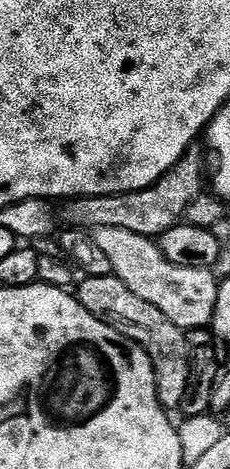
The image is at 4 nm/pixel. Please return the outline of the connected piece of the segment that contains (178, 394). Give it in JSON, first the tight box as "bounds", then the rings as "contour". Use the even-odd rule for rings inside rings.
{"bounds":[76,273,190,403],"contour":[[[113,273],[95,278],[83,277],[76,286],[78,305],[88,308],[96,320],[116,328],[121,334],[129,336],[134,343],[148,352],[154,361],[154,375],[158,378],[159,391],[167,403],[181,403],[186,381],[190,378],[190,363],[186,360],[186,336],[178,329],[160,308],[152,308],[148,300],[140,300],[128,284],[124,284]],[[78,290],[78,291],[77,291]],[[170,401],[170,402],[169,402]]]}

